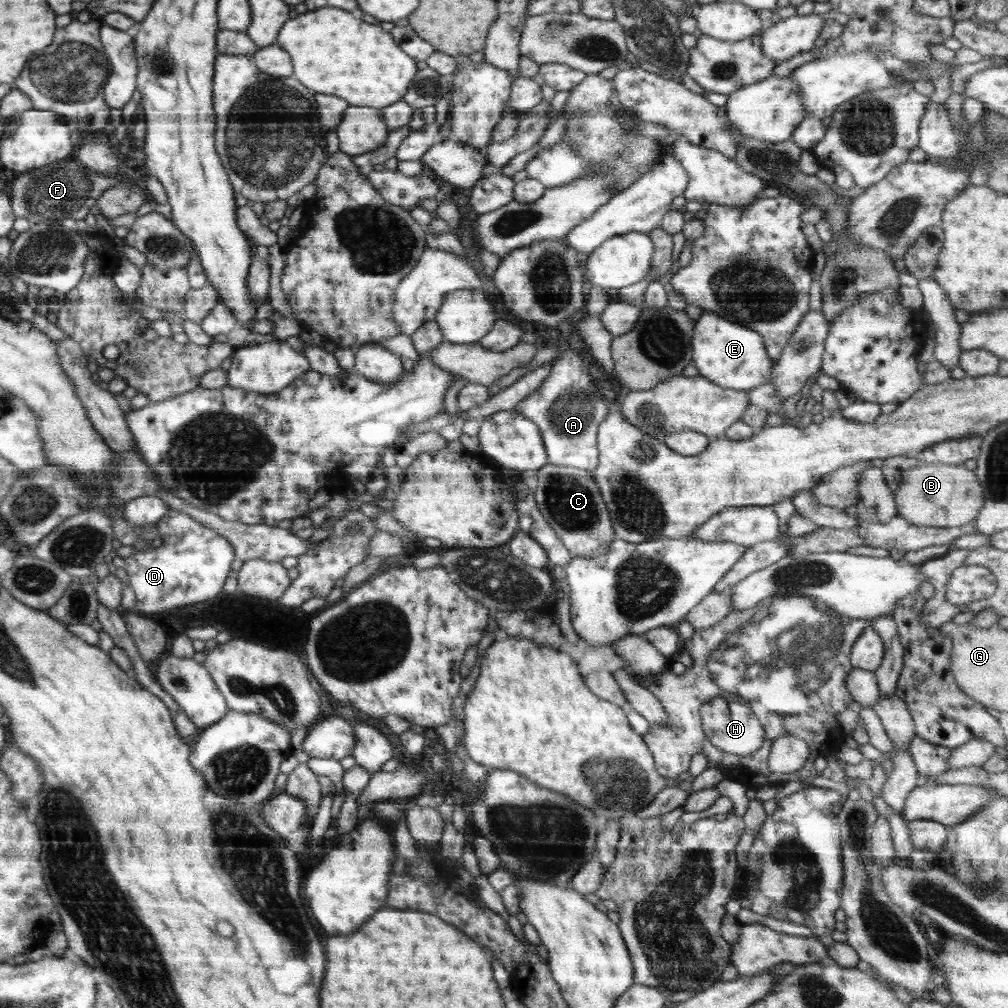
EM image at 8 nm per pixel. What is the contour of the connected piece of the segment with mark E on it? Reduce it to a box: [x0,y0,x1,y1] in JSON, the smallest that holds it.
[692,314,775,391]

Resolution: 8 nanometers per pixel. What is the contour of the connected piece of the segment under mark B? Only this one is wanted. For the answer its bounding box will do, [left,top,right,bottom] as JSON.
[896,463,984,528]

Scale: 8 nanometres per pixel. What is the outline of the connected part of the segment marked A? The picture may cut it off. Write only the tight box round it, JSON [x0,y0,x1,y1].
[513,351,614,471]

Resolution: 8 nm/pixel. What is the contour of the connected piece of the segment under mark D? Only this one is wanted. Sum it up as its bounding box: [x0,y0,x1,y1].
[112,507,236,618]

